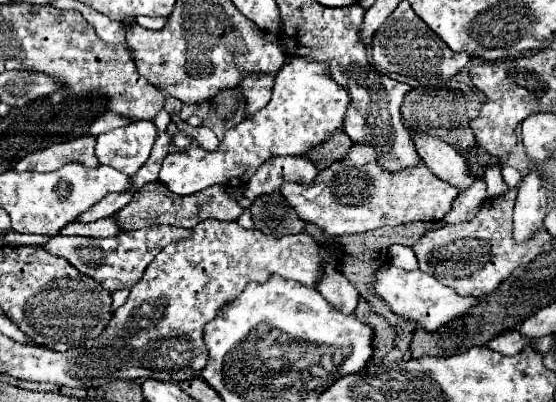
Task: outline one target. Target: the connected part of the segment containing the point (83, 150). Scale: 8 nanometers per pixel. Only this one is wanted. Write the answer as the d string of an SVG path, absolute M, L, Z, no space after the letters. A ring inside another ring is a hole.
M78 137L68 143L50 145L42 151L26 155L20 163L16 163L16 171L36 171L36 173L50 173L68 163L82 163L84 167L98 167L98 157L94 153L96 137Z

